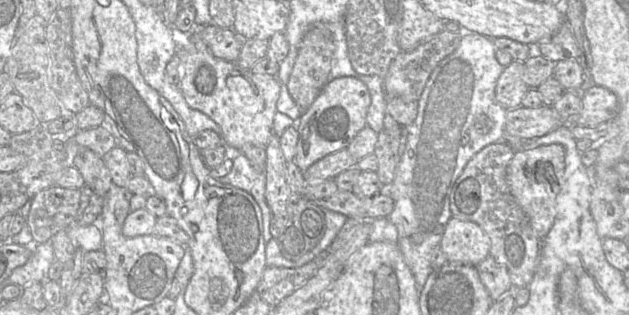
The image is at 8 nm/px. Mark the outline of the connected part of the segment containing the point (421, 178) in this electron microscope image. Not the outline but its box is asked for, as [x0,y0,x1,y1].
[380,31,507,294]

